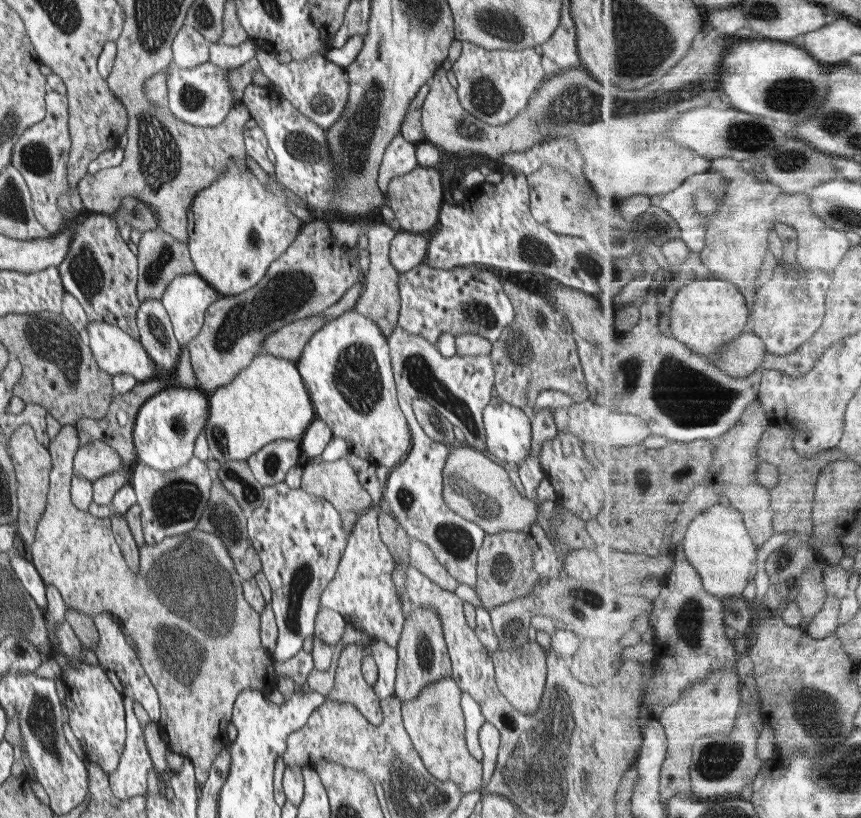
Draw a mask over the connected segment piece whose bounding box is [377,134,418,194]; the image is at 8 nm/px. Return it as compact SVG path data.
M400 134L394 136L384 151L377 183L379 189L386 194L389 182L398 175L410 172L418 166L415 153L415 143L408 142Z

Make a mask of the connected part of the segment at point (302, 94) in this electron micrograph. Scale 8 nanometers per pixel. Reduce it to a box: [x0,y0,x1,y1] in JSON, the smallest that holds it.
[255,47,350,129]

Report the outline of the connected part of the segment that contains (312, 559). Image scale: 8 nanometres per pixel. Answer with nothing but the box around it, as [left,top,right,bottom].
[247,482,347,664]

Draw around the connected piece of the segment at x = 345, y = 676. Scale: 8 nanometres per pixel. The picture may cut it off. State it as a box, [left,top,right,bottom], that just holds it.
[327,642,384,725]

